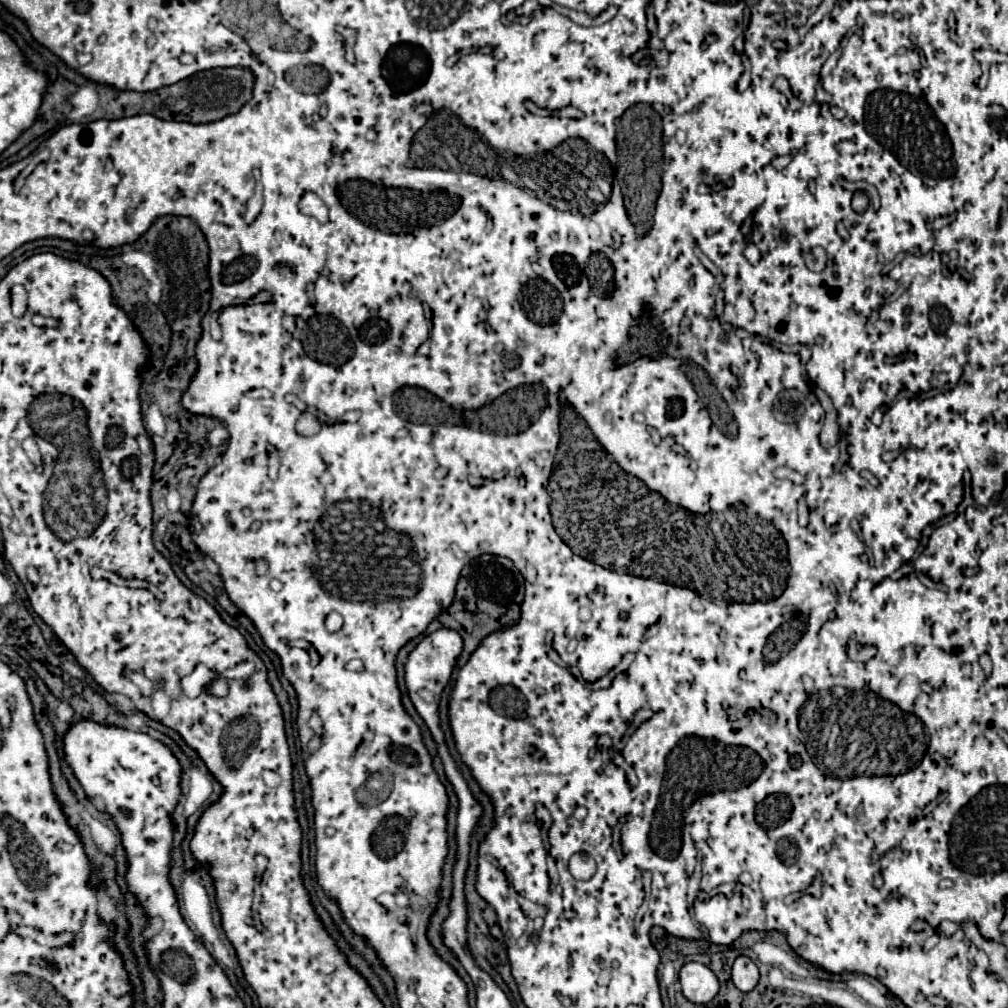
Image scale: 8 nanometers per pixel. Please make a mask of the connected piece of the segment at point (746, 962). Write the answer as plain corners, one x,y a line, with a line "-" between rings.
738,957
734,961
734,967
732,967
732,983
740,991
744,991
744,993
748,993
748,991
752,991
756,987
756,983
758,983
758,967
754,965
752,959

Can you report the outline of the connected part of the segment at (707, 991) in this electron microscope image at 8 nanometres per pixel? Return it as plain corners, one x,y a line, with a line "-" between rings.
686,963
680,969
682,995
692,1003
708,1003
720,989
716,975
702,963

